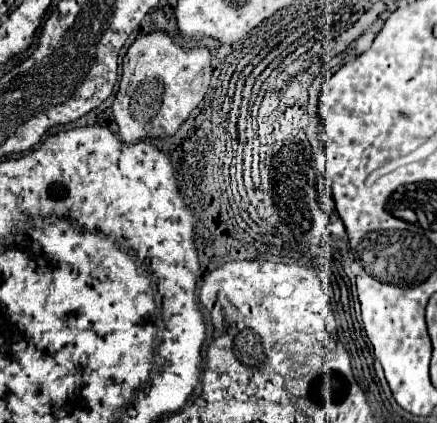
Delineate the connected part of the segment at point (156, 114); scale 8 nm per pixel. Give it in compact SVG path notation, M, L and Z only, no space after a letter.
M169 32L141 34L123 56L123 76L113 102L113 116L123 142L173 136L191 110L205 98L211 78L211 54L205 46L183 48Z

